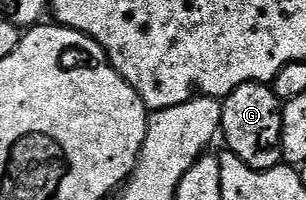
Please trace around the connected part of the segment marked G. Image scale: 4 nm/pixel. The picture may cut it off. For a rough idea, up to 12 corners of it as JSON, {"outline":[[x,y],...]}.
{"outline":[[253,81],[222,101],[221,140],[253,169],[282,160],[282,106]]}

